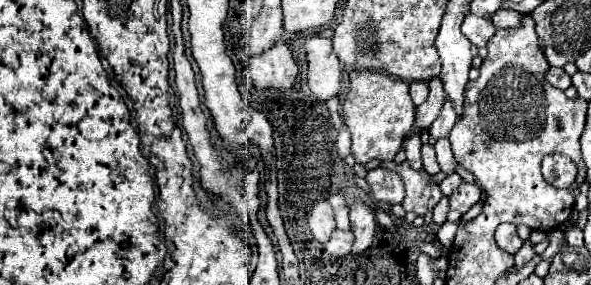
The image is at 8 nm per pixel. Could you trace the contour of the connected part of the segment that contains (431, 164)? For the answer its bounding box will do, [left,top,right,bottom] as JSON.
[421,143,441,175]

